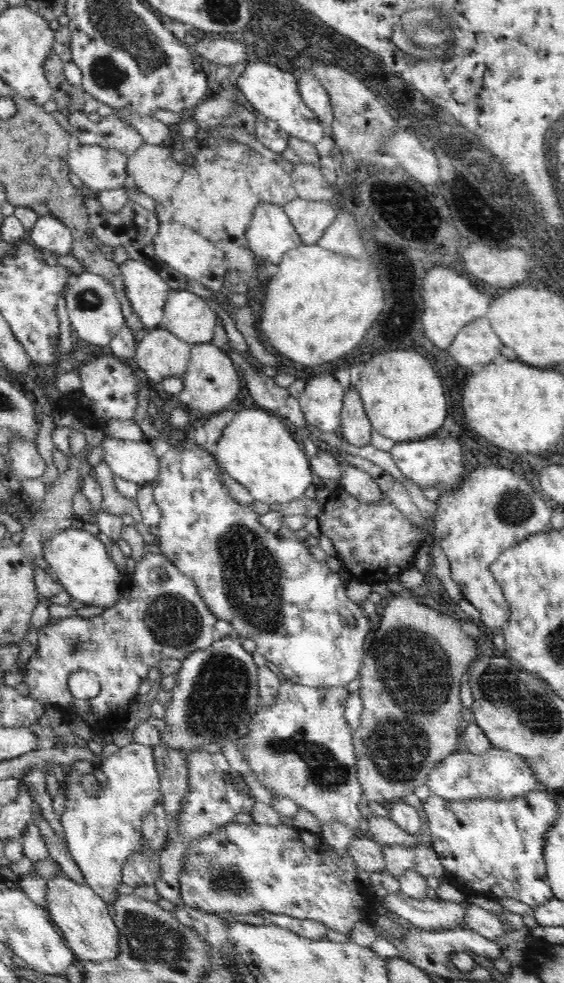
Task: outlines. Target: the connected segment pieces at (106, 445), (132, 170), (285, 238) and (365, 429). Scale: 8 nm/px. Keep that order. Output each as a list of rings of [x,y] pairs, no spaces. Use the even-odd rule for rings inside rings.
[[[104,433],[104,438],[98,441],[98,448],[102,450],[102,460],[108,465],[112,473],[116,473],[128,480],[145,485],[151,481],[157,472],[157,455],[146,440],[126,440]]]
[[[144,141],[140,144],[140,148],[136,148],[132,152],[132,156],[128,157],[127,174],[133,179],[136,186],[140,187],[142,191],[146,191],[156,201],[165,199],[169,195],[185,169],[171,157],[170,149],[171,145],[154,145]]]
[[[266,202],[256,208],[247,237],[252,250],[264,264],[278,265],[288,250],[305,245],[284,207]]]
[[[350,384],[343,390],[343,407],[340,415],[339,431],[350,444],[362,446],[370,443],[371,420],[356,385]]]

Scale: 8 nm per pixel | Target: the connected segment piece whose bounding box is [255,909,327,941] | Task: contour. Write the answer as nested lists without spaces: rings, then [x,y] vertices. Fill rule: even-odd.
[[[258,909],[255,914],[264,918],[267,924],[275,924],[284,930],[289,930],[302,938],[319,941],[324,938],[327,927],[310,920],[300,920],[293,916],[270,912],[266,909]]]

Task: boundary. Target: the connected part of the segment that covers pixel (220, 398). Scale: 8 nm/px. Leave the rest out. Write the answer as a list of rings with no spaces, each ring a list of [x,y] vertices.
[[[212,341],[192,345],[191,357],[182,380],[184,389],[178,394],[180,402],[184,402],[192,410],[198,410],[200,414],[214,414],[226,410],[234,400],[238,400],[238,394],[242,390],[240,368]]]

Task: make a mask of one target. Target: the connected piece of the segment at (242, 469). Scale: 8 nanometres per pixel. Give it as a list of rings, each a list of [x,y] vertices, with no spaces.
[[[266,409],[240,410],[212,447],[223,470],[254,496],[273,507],[312,491],[312,468],[280,416]]]

